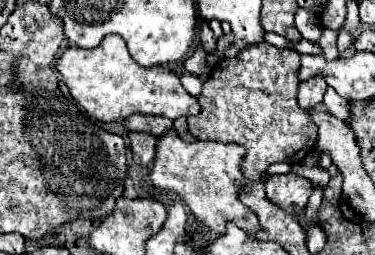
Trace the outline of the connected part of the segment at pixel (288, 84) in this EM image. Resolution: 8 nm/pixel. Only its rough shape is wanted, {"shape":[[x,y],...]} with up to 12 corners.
{"shape":[[269,43],[221,59],[189,117],[239,143],[245,179],[299,163],[317,131],[297,105],[299,53]]}

